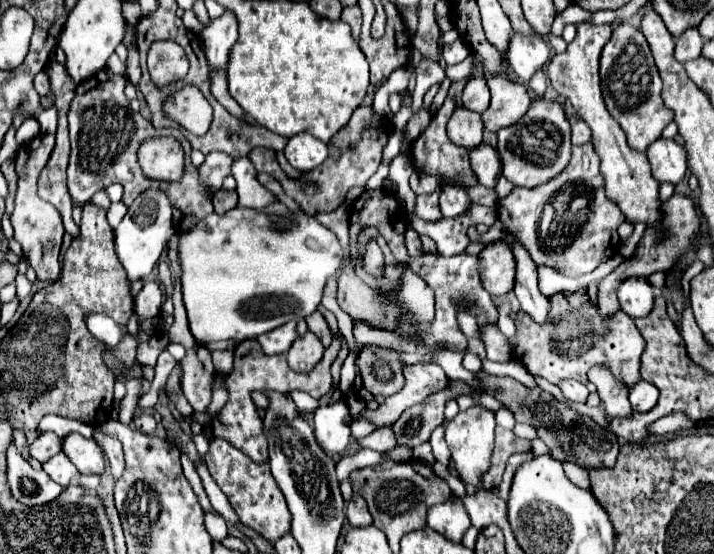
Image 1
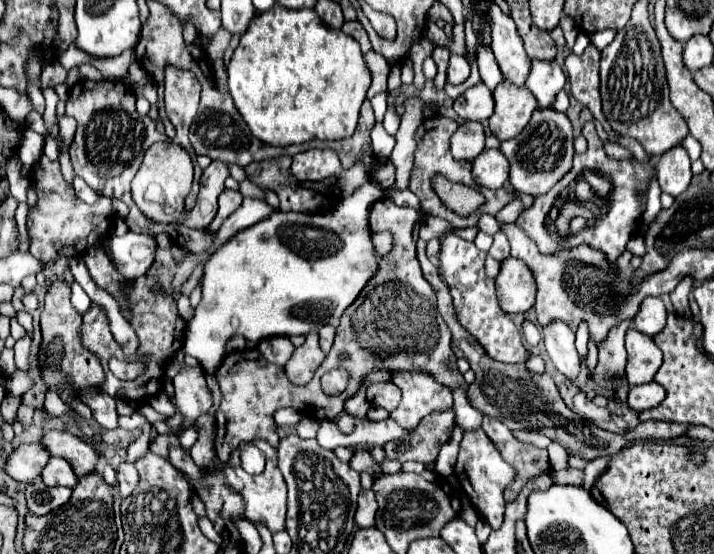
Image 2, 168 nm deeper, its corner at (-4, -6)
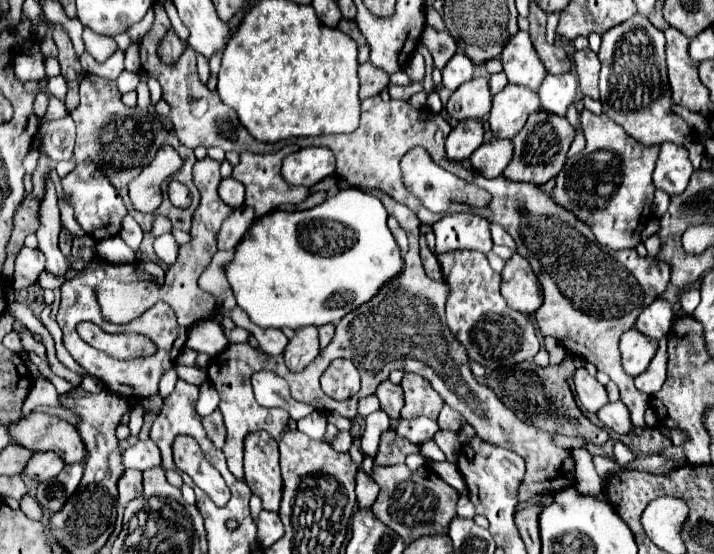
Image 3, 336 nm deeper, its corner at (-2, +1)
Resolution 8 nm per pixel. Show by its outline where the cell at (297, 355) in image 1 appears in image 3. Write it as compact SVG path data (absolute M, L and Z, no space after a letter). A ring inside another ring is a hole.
M308 326L308 328L296 330L296 336L288 342L288 346L284 350L286 366L292 372L300 372L316 356L318 356L318 328L316 326Z

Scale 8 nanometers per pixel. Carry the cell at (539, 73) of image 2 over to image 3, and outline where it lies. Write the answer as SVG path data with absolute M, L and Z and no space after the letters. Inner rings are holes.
M572 72L546 74L544 80L542 80L542 84L540 84L540 88L538 88L542 110L564 116L566 108L576 98L576 88L578 88L576 72L574 74Z

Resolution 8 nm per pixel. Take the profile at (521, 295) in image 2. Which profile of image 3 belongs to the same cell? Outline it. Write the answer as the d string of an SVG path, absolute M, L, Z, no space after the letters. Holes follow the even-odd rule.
M518 252L506 260L502 270L502 296L512 310L522 314L536 312L542 304L542 288L528 260Z

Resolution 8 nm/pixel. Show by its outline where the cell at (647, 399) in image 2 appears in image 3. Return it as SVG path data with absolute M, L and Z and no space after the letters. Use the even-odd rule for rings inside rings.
M662 338L662 340L660 340L660 348L658 348L654 360L650 362L650 366L646 368L644 374L640 374L640 376L634 380L634 382L636 382L636 388L638 388L640 392L652 396L652 394L656 394L656 392L662 388L662 384L664 384L664 380L666 380L666 360L668 360L666 340Z

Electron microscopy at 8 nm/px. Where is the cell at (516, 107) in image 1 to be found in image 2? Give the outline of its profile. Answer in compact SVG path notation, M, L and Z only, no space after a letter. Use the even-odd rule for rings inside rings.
M502 81L494 91L496 109L490 117L490 131L500 139L508 141L516 137L530 121L538 101L526 87L514 87L510 81Z

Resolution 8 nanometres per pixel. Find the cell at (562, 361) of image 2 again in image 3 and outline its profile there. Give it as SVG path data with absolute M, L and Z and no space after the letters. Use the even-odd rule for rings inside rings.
M578 366L574 370L572 382L574 382L574 388L576 388L578 400L582 402L582 406L588 412L594 414L598 408L602 408L608 402L608 396L606 396L604 386L598 384L598 380L594 376L590 376L584 366Z

